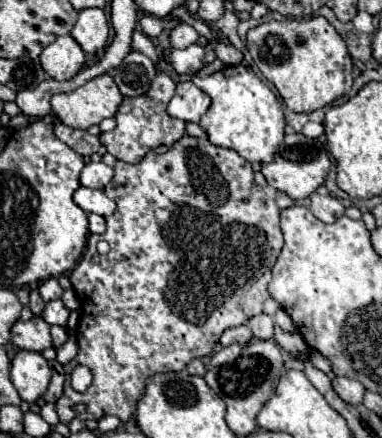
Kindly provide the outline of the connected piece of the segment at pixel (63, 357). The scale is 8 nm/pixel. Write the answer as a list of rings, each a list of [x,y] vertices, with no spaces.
[[[69,335],[65,345],[61,345],[61,349],[55,349],[55,351],[57,351],[57,361],[61,365],[69,363],[77,355],[77,339],[75,339],[75,335]]]

